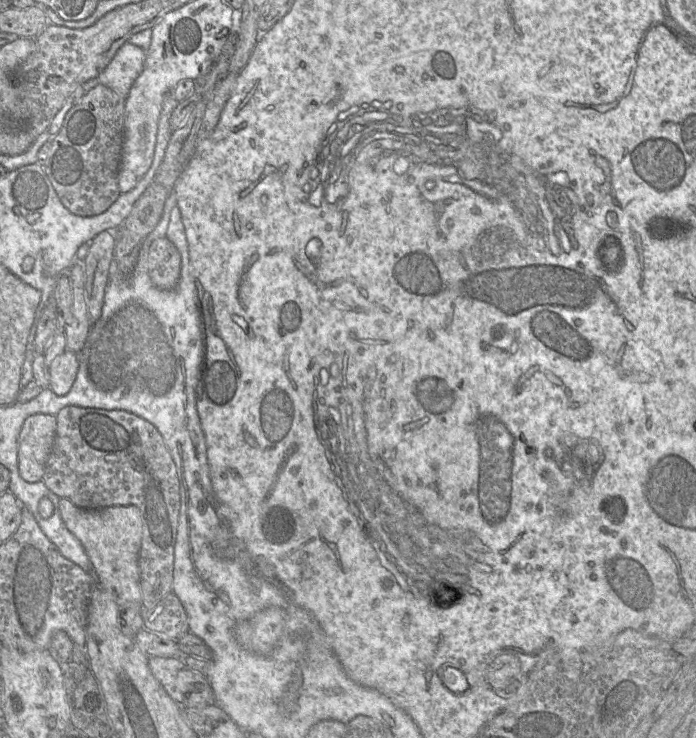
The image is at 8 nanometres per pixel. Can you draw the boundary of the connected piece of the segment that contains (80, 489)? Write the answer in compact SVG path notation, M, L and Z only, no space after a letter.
M66 406L56 415L57 427L54 443L45 465L45 473L42 480L45 485L60 498L69 499L76 506L83 509L103 509L113 506L137 506L142 513L143 535L139 553L140 586L142 593L142 608L154 607L162 598L173 592L174 579L174 547L176 544L178 521L180 513L180 483L176 465L172 459L168 447L157 428L147 420L124 410L104 410L96 408L82 408L78 406Z

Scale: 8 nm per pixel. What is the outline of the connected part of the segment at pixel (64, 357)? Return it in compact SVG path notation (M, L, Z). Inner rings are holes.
M66 350L56 357L48 368L51 390L58 396L65 396L76 379L78 368L75 352Z

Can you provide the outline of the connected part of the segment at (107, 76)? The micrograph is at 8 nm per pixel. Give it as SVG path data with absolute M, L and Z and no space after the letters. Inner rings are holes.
M125 42L97 77L82 84L85 93L102 84L126 101L133 83L143 70L145 59L146 52L141 47Z

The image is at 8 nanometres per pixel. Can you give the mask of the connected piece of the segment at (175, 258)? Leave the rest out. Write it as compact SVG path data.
M166 237L154 240L148 252L148 274L153 284L162 289L173 289L181 273L181 256Z

